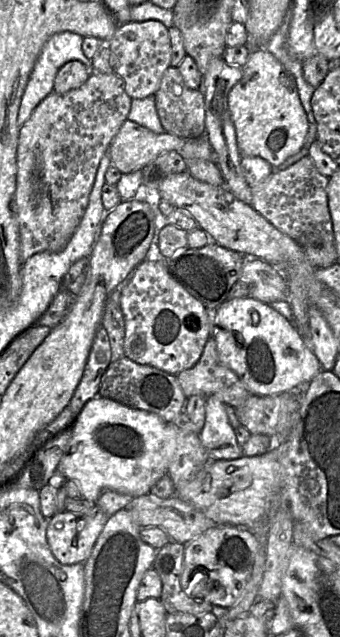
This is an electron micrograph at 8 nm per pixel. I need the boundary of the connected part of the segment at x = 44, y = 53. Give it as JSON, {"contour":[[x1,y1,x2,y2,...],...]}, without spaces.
{"contour":[[66,31,54,34,44,44,21,99,17,116,19,127,24,124,40,102,53,92,55,77,64,64,78,60,86,66,88,75,92,75,91,61,82,51,83,38,77,33]]}

